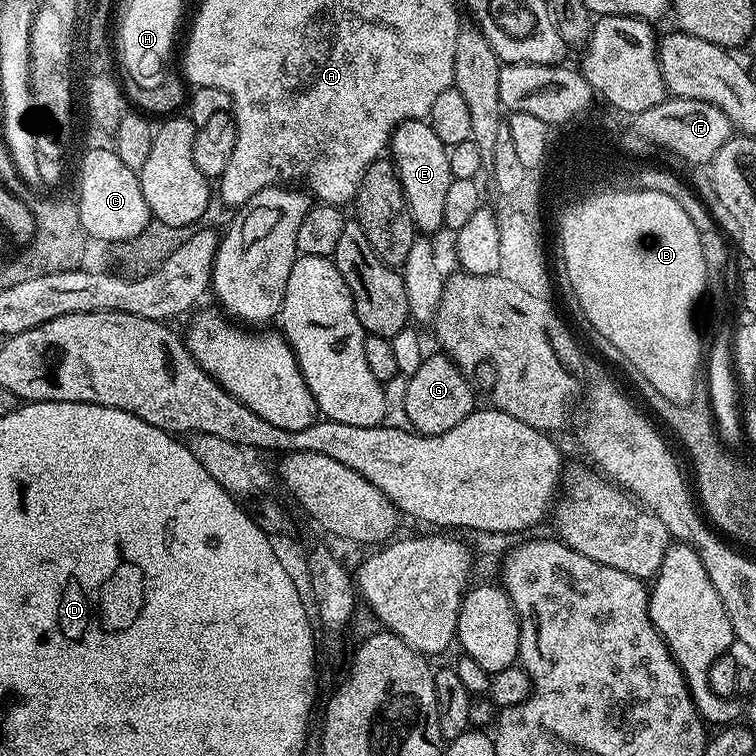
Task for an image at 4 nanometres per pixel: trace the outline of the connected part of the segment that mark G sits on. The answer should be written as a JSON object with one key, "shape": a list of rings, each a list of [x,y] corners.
{"shape":[[[443,354],[425,355],[422,366],[418,366],[418,370],[414,370],[414,374],[407,377],[407,381],[404,419],[421,436],[446,434],[446,430],[454,430],[454,426],[458,426],[462,418],[474,411],[472,385],[456,369],[456,363]]]}

